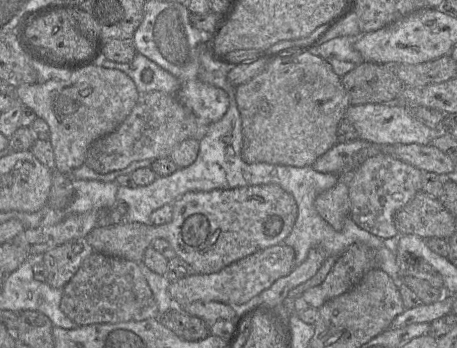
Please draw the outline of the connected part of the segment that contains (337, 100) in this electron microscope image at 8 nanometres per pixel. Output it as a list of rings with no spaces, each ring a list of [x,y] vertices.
[[[315,50],[272,59],[268,61],[266,68],[259,75],[252,78],[249,82],[236,87],[235,98],[242,123],[241,158],[244,162],[248,164],[268,163],[295,167],[312,166],[320,156],[337,144],[337,128],[341,120],[345,117],[350,102],[348,94],[341,82],[341,77],[334,72],[331,64],[327,60],[313,54],[314,51]]]

